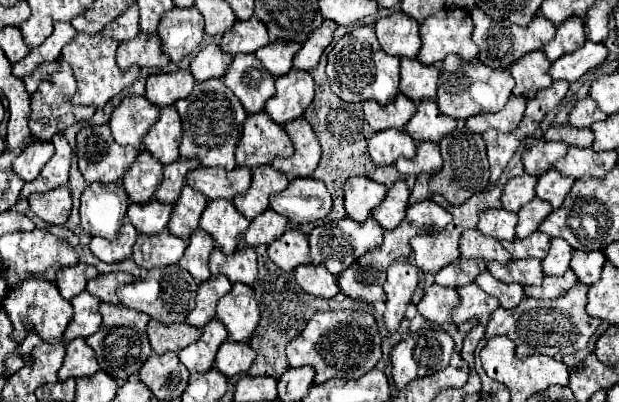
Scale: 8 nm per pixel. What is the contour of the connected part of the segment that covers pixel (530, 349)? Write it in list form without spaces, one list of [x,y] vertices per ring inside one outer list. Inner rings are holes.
[[[578,284],[554,300],[524,298],[516,308],[494,310],[494,314],[490,314],[490,322],[486,324],[486,334],[480,342],[480,348],[486,344],[490,336],[504,334],[508,338],[514,338],[518,346],[518,354],[522,358],[528,354],[546,354],[560,360],[562,354],[572,354],[576,350],[582,350],[602,322],[600,318],[592,318],[590,314],[586,314],[586,294],[588,294],[588,286]]]

